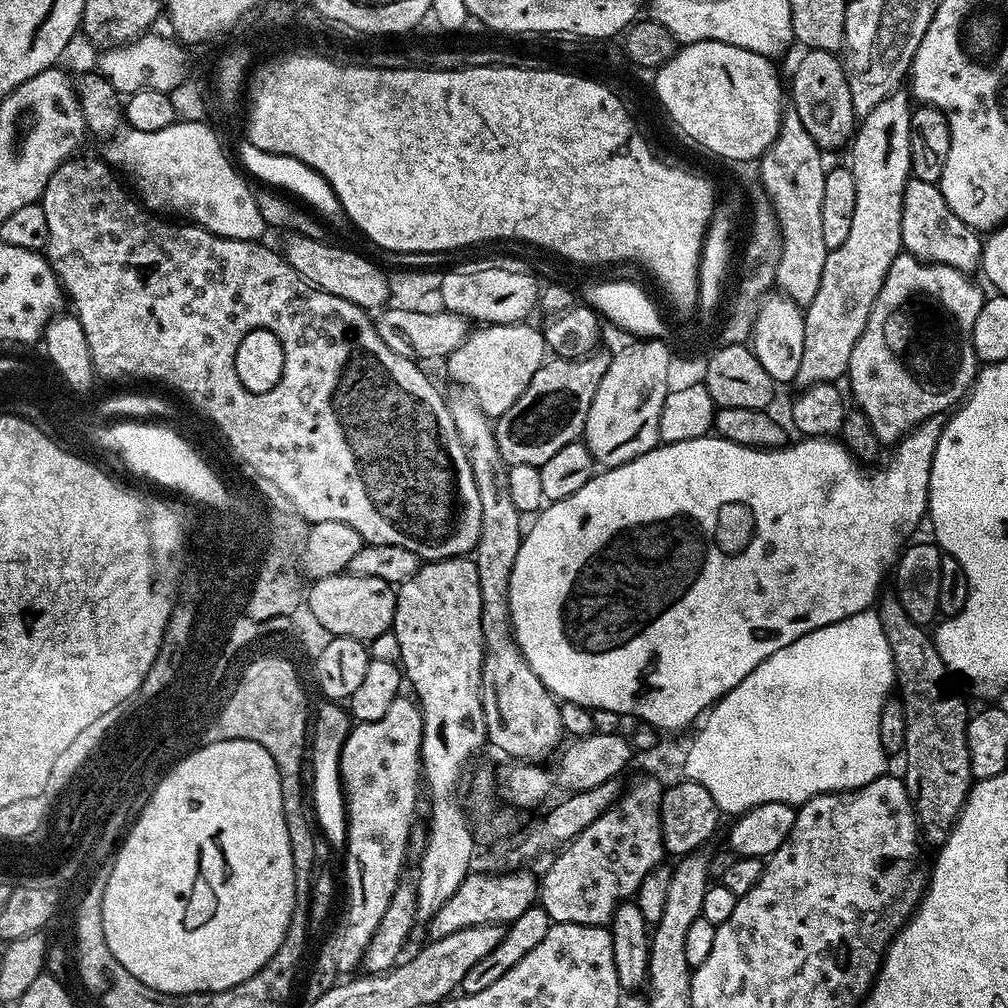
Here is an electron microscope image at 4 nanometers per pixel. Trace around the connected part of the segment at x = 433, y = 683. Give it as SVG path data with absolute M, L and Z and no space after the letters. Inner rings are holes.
M475 559L434 560L420 567L407 582L399 585L391 631L395 632L398 638L400 651L398 663L407 683L408 680L412 683L411 691L420 705L420 713L424 719L420 763L423 779L426 784L428 780L428 788L436 799L432 804L432 833L428 836L428 845L425 846L424 857L420 860L420 873L416 876L416 884L414 883L416 918L421 925L428 926L435 921L438 910L442 910L442 906L450 902L454 890L458 890L458 886L462 886L462 882L467 878L473 867L472 855L475 854L478 845L465 809L460 809L458 801L448 800L455 794L456 787L464 776L464 767L471 762L472 755L486 744L484 715L480 701L480 679L484 657L482 594L478 586Z

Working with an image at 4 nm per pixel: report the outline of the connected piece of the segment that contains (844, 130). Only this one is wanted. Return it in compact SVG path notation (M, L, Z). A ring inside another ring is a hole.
M808 50L796 64L790 84L790 104L802 118L802 126L821 150L840 148L849 143L858 126L858 117L850 98L850 88L841 57L826 50Z

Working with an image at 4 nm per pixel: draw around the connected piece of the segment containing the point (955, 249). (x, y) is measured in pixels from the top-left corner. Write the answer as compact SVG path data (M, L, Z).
M910 178L902 198L902 238L900 243L907 255L918 258L924 264L945 264L959 272L972 274L981 267L984 245L977 229L958 218L956 208L949 197L942 194L939 184Z

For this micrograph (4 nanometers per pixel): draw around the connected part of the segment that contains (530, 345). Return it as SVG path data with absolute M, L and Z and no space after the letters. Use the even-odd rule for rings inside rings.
M521 322L477 327L446 358L449 378L461 384L469 392L467 395L474 401L475 407L489 418L506 414L506 410L522 398L526 386L530 386L530 378L534 378L534 374L538 374L540 367L546 363L543 331L530 325Z

